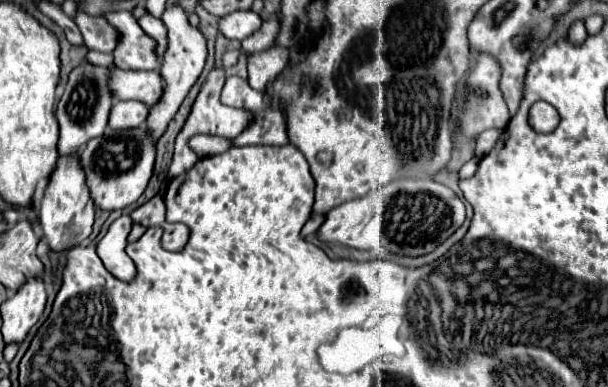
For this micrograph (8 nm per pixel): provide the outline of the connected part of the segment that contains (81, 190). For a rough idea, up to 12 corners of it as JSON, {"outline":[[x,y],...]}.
{"outline":[[78,153],[60,155],[40,201],[50,249],[92,233],[94,201]]}

